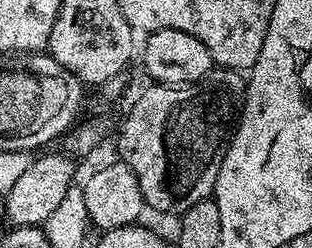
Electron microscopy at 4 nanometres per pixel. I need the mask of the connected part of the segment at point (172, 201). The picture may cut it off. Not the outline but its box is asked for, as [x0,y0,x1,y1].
[118,69,245,213]

